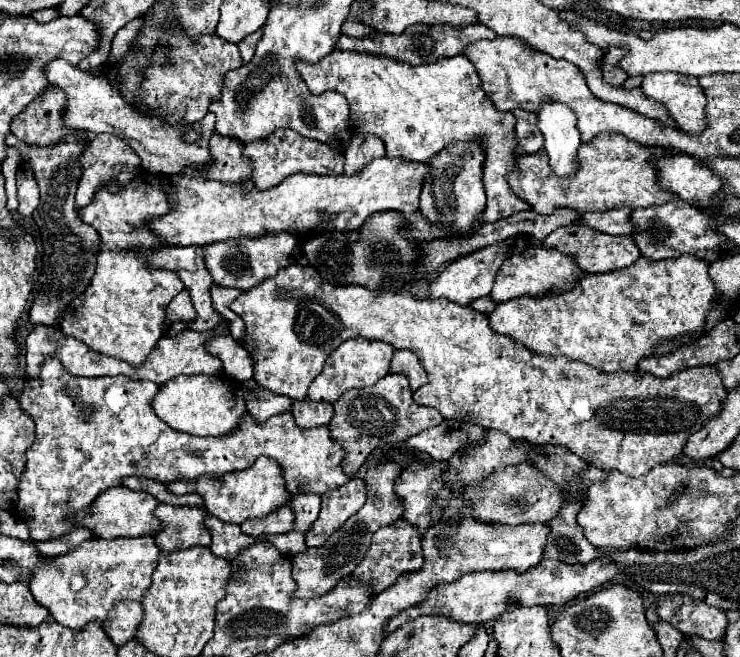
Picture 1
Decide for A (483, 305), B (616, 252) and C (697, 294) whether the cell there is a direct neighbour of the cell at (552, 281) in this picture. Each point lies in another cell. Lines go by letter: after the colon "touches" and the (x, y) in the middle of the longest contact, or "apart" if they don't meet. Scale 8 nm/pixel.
A: touches (493, 299)
B: touches (566, 253)
C: touches (543, 294)

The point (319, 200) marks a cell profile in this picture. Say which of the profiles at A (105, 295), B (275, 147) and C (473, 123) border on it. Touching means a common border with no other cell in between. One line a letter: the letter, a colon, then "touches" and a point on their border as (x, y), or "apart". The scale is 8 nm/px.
A: touches (160, 215)
B: touches (290, 175)
C: touches (407, 159)

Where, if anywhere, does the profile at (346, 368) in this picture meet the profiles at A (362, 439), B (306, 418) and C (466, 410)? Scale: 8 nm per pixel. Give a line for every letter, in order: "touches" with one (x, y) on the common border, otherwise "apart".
A: touches (360, 387)
B: touches (318, 401)
C: touches (339, 346)

